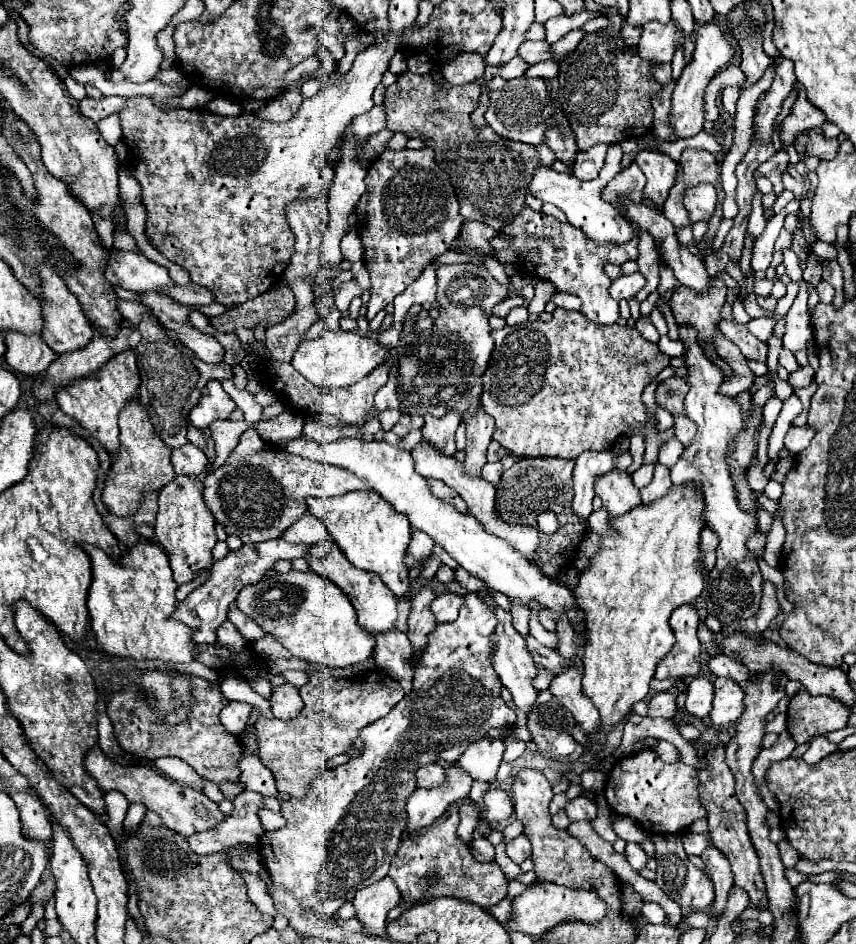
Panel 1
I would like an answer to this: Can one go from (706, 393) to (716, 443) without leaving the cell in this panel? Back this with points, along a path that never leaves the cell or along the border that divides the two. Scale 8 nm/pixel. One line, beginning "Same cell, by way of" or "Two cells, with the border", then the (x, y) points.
Same cell, by way of (714, 418)

